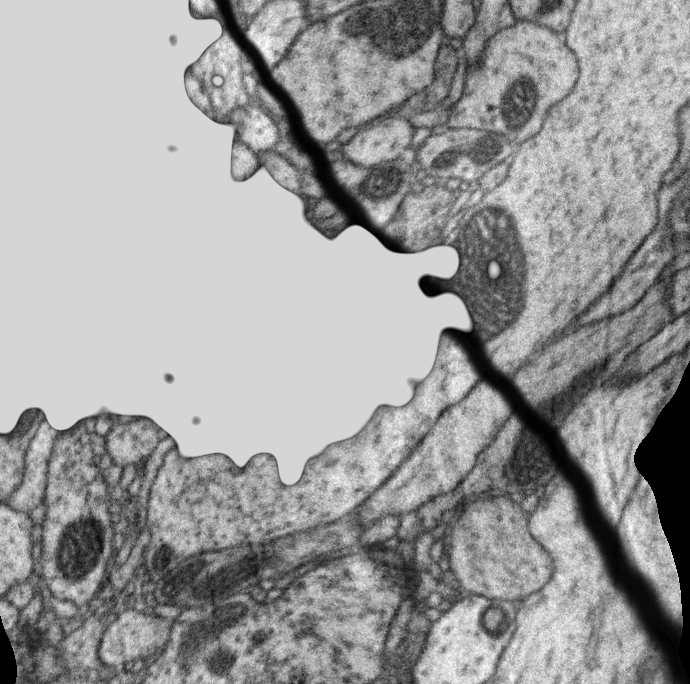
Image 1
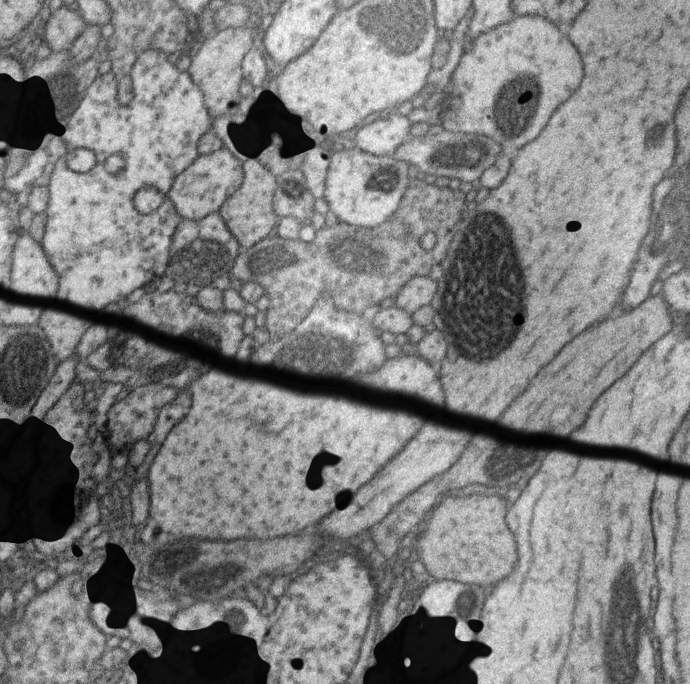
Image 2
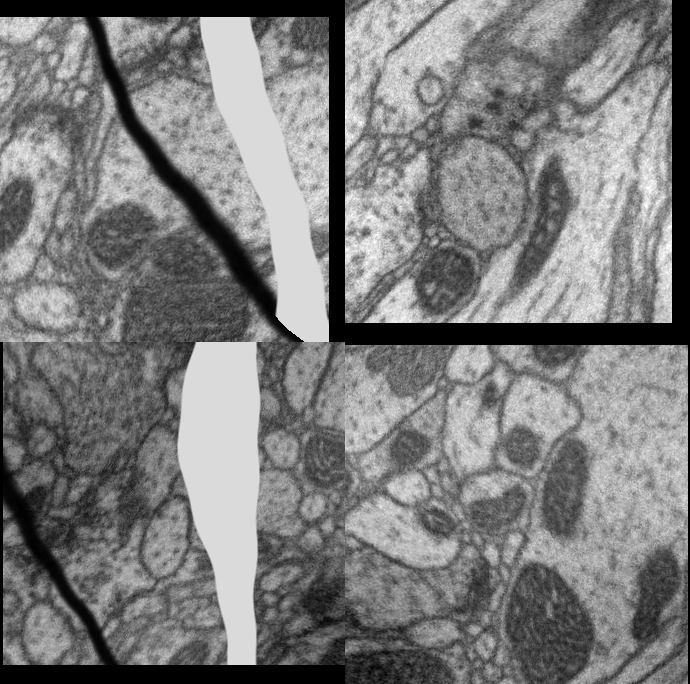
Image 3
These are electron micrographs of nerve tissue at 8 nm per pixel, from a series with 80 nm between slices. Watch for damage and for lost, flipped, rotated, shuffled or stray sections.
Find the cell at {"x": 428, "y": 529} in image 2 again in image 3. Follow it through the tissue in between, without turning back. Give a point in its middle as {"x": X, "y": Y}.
{"x": 481, "y": 189}

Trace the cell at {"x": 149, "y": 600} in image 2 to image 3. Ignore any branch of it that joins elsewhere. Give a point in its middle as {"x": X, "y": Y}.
{"x": 39, "y": 308}

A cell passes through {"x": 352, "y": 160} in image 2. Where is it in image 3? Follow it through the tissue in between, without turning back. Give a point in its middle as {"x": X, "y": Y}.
{"x": 402, "y": 534}

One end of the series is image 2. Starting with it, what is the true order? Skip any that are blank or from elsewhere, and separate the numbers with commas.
2, 1, 3

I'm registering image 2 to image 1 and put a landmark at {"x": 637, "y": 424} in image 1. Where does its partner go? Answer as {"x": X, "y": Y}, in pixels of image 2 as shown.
{"x": 673, "y": 413}

